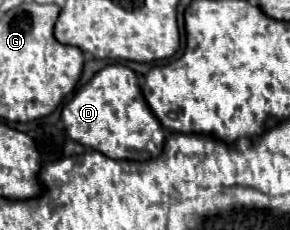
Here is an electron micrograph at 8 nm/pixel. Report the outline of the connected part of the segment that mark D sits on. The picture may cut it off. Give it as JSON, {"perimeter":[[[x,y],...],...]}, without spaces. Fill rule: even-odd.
{"perimeter":[[[109,64],[99,70],[63,106],[61,118],[65,122],[67,134],[73,140],[93,150],[99,150],[109,158],[149,160],[159,156],[163,150],[163,126],[147,106],[139,88],[137,74],[123,64]]]}

